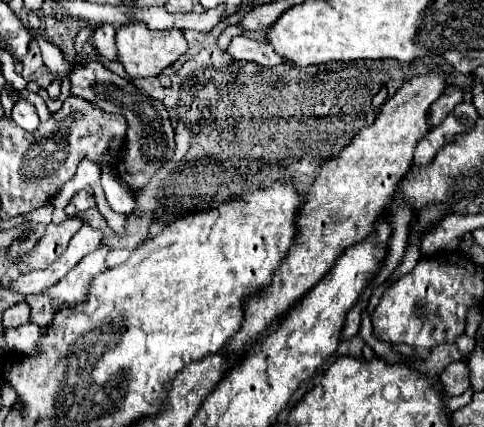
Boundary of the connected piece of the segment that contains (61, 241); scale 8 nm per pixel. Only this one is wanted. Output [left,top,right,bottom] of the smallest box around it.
[19,216,83,274]

